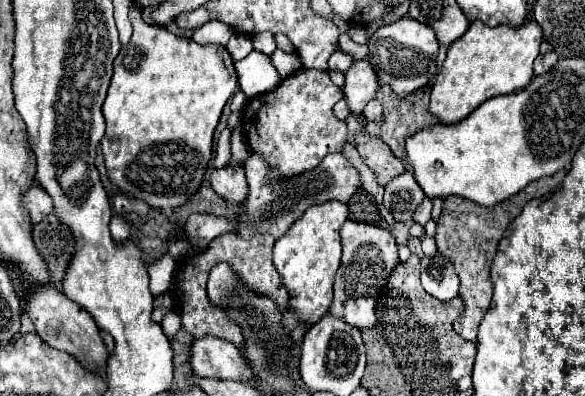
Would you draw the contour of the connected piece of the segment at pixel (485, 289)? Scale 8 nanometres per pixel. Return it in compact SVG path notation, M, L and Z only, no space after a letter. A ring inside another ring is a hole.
M566 170L556 172L554 176L540 178L532 184L528 184L524 190L520 190L516 196L510 196L508 200L494 204L490 208L472 204L472 200L464 200L460 196L448 196L444 198L442 214L438 218L438 228L436 228L436 244L438 252L442 252L448 260L452 260L458 276L460 276L460 298L464 302L464 312L458 316L452 324L452 328L470 342L476 342L478 336L478 324L484 318L490 300L492 300L492 280L490 280L490 264L492 258L498 250L498 242L506 230L506 226L522 212L524 204L532 198L544 198L550 192L554 192L566 176Z

